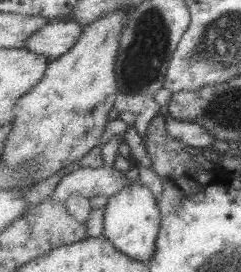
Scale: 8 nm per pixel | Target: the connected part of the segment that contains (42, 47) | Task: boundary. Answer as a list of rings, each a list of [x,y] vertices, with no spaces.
[[[67,18],[52,23],[49,21],[41,29],[32,33],[24,42],[24,50],[46,56],[54,60],[68,52],[74,42],[80,37],[83,27]]]

